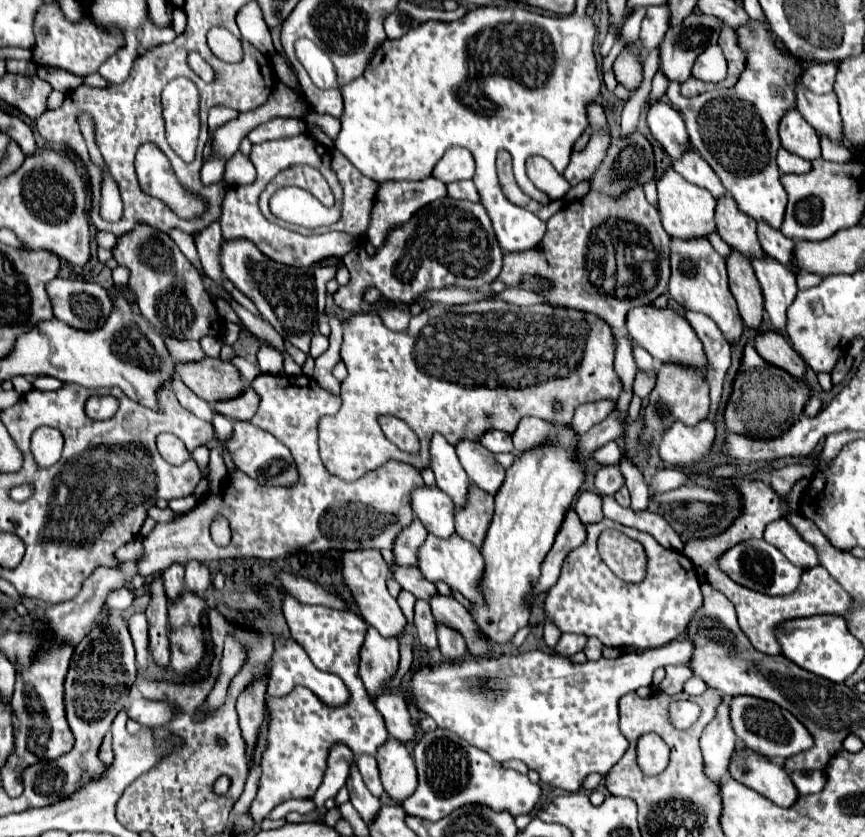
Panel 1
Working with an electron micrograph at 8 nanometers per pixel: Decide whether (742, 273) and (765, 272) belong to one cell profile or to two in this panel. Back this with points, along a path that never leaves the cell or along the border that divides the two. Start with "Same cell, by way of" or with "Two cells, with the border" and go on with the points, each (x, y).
Two cells, with the border (751, 261), (752, 268), (754, 269), (756, 278), (758, 278), (758, 282), (760, 283), (761, 289), (763, 290), (766, 317)

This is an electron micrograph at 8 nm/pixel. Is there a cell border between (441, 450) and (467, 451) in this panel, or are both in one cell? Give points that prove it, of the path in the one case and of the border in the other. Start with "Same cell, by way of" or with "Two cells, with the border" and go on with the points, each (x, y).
Two cells, with the border (455, 447), (456, 454), (470, 479), (471, 485)

